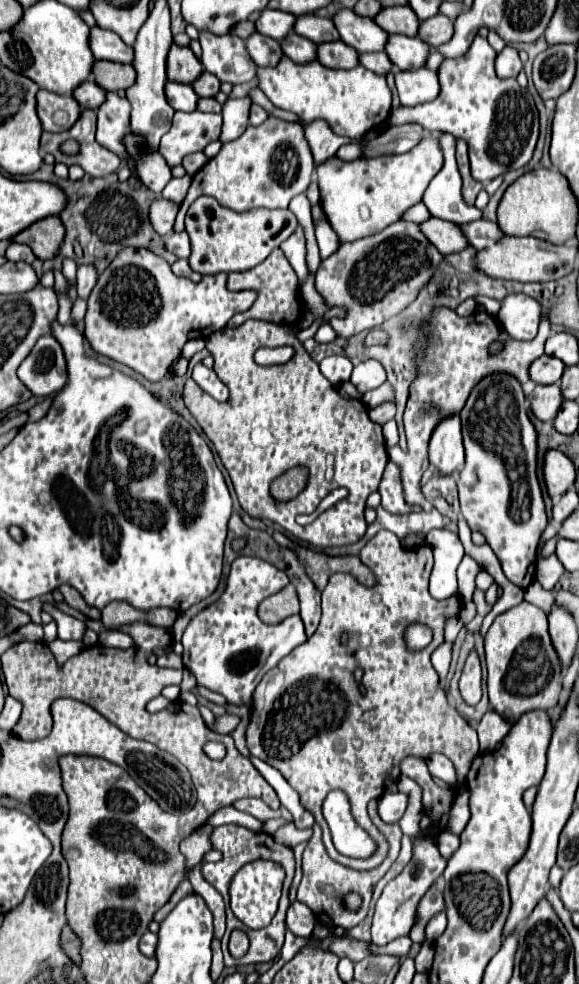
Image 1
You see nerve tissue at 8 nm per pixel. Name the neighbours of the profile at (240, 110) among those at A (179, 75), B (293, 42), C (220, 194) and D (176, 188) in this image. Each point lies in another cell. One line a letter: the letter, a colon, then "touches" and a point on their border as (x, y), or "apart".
A: apart
B: apart
C: touches (237, 138)
D: apart

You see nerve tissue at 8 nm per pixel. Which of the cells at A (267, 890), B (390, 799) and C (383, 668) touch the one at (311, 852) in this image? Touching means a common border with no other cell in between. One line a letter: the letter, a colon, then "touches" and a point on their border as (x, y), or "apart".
A: apart
B: touches (380, 817)
C: touches (373, 825)

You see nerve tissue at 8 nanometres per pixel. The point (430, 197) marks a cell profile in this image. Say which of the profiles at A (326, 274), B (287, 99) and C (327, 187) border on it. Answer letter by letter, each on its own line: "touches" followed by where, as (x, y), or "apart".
A: apart
B: apart
C: touches (439, 170)

